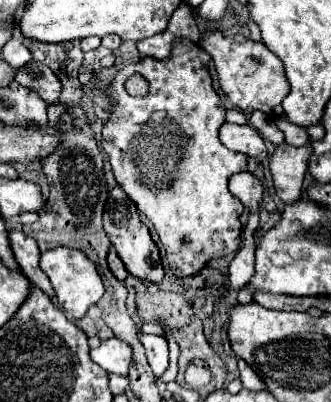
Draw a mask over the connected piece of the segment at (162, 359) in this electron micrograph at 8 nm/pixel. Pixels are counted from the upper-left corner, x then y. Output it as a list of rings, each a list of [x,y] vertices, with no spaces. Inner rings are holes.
[[[140,333],[140,341],[146,347],[148,363],[156,377],[162,377],[162,373],[168,369],[168,341],[160,335],[144,335]]]

